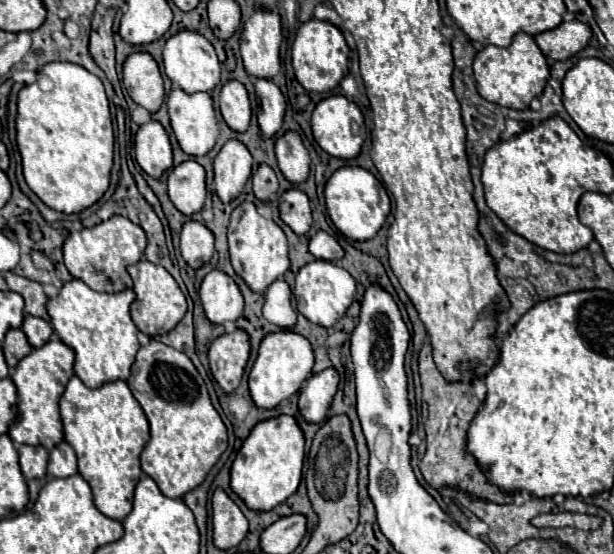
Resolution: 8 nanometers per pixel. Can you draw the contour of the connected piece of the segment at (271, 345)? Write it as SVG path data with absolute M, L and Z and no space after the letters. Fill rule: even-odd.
M280 330L280 332L264 336L260 350L258 350L258 358L248 376L250 396L252 396L252 402L256 404L256 408L272 410L282 400L296 394L302 388L304 380L310 376L312 366L314 366L312 346L304 336L290 332L290 330Z

